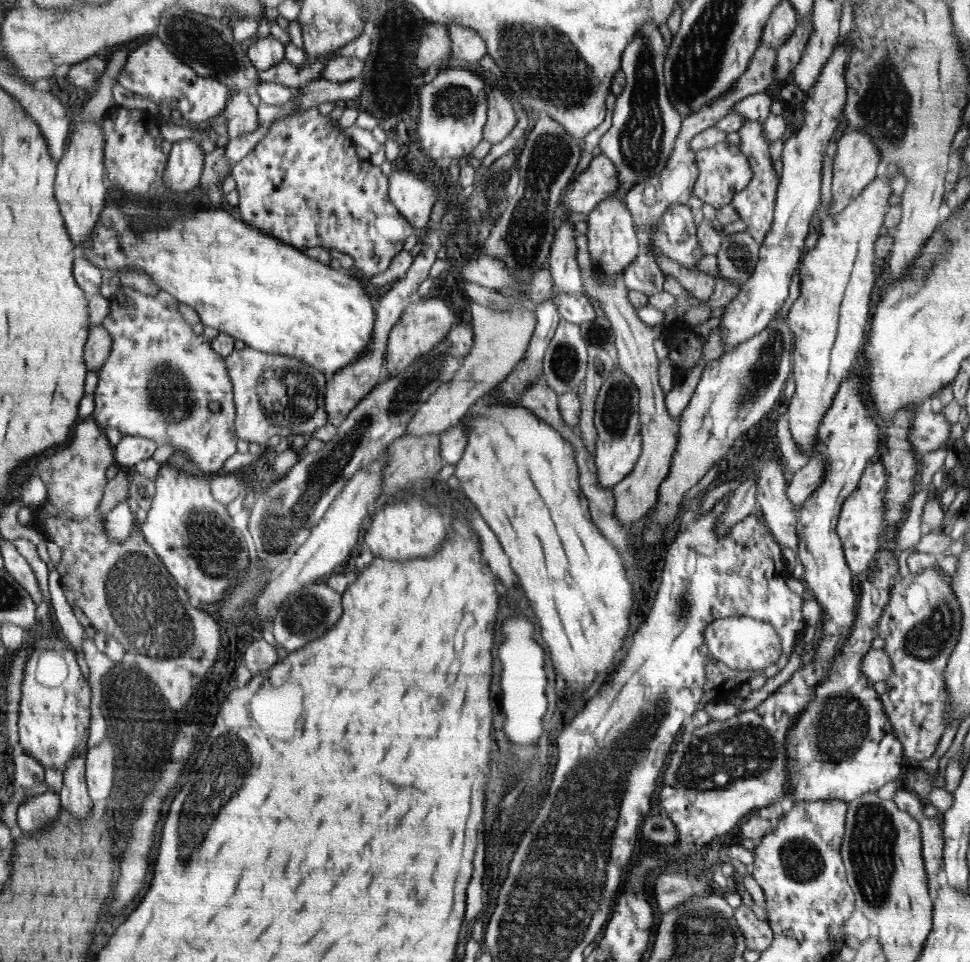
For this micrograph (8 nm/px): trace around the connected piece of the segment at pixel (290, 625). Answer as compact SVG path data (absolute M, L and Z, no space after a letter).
M316 582L308 584L301 590L292 593L280 607L272 619L273 635L277 643L282 644L287 652L294 652L315 638L320 638L330 627L334 626L342 616L341 594L328 586Z

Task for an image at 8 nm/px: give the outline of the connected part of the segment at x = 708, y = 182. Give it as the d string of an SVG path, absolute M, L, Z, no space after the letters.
M720 142L711 148L698 150L695 157L699 173L693 186L693 195L698 196L700 203L707 203L715 209L724 204L732 204L734 196L745 190L750 179L753 179L753 169L748 156L734 144Z

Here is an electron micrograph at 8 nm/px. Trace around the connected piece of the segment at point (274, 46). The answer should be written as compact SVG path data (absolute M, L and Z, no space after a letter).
M273 36L255 38L247 44L247 55L258 72L266 71L285 60L285 45Z

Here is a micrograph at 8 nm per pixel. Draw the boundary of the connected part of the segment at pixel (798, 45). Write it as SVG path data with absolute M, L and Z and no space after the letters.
M813 14L809 18L800 18L800 23L793 30L789 39L780 47L776 53L776 82L790 76L790 72L801 60L805 48L813 31Z

